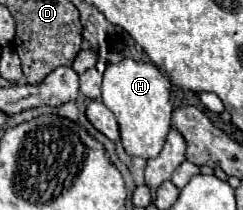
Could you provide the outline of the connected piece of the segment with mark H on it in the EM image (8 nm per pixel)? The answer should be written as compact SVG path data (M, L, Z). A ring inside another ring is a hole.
M125 58L117 64L107 66L103 74L101 92L103 104L113 112L113 116L119 122L125 152L129 156L139 156L143 160L157 158L171 130L171 112L173 112L173 104L169 104L171 82L153 64Z

